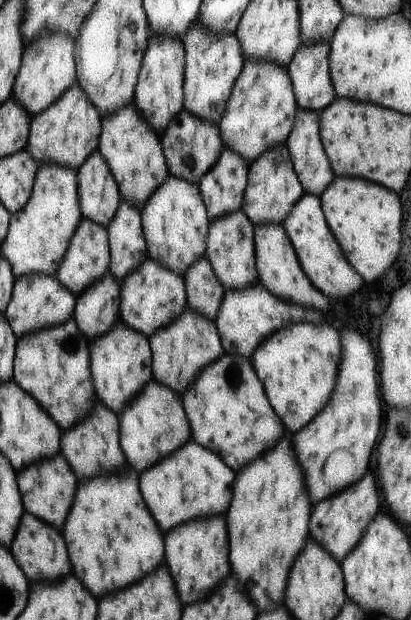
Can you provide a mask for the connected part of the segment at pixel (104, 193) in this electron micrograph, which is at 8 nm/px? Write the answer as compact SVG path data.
M98 150L80 165L76 177L82 217L108 230L121 197L116 179Z

